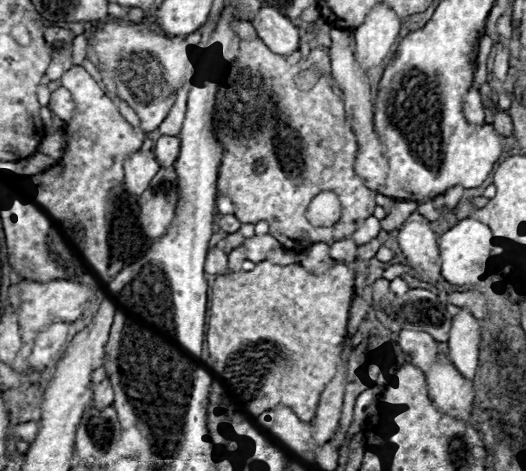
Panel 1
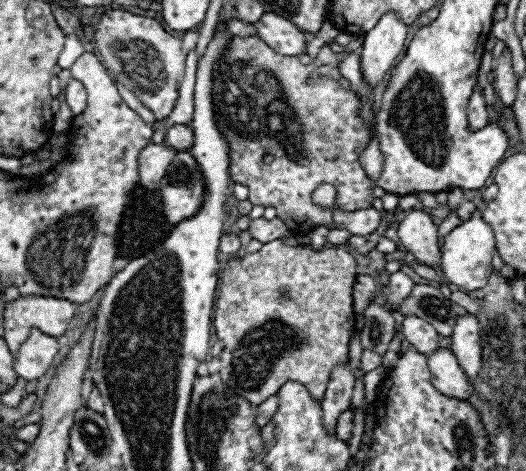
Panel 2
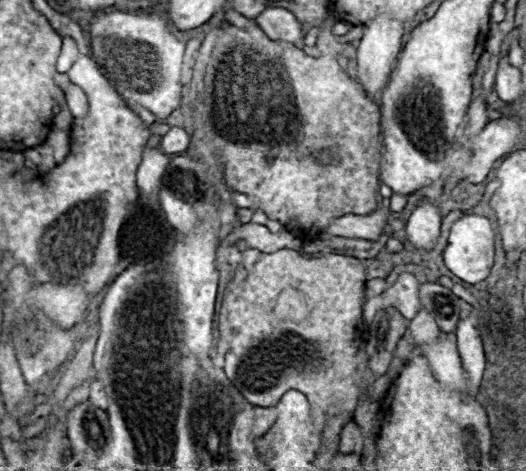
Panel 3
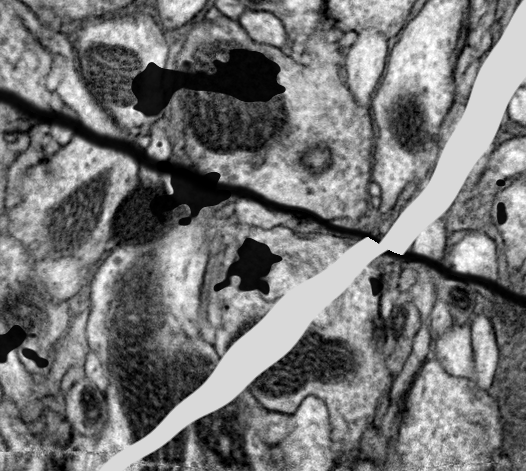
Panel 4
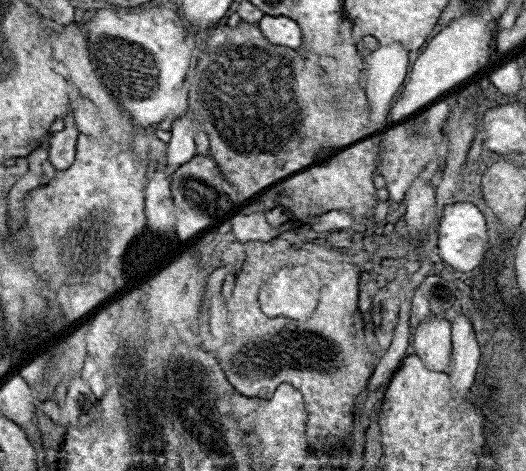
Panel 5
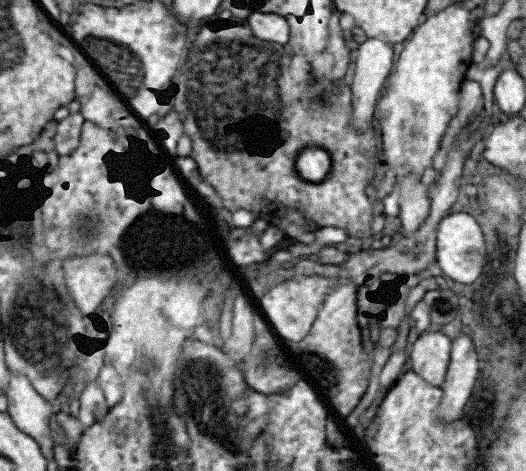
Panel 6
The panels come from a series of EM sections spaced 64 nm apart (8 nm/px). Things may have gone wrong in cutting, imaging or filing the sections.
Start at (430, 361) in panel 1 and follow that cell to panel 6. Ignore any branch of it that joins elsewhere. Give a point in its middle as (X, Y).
(421, 313)

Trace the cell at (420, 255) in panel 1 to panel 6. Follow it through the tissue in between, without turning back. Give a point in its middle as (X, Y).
(414, 209)

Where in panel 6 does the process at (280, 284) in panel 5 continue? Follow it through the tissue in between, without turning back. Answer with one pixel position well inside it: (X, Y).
(290, 309)

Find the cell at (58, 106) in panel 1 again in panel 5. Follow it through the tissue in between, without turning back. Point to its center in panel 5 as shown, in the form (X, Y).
(87, 118)

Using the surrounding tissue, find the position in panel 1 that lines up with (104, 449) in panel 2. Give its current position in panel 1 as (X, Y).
(112, 440)

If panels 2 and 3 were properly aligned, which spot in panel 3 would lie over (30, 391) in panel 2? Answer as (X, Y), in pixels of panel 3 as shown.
(31, 390)

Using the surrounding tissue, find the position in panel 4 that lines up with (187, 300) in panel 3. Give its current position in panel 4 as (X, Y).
(177, 271)

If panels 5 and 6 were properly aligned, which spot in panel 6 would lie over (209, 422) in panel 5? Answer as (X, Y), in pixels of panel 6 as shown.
(224, 422)

